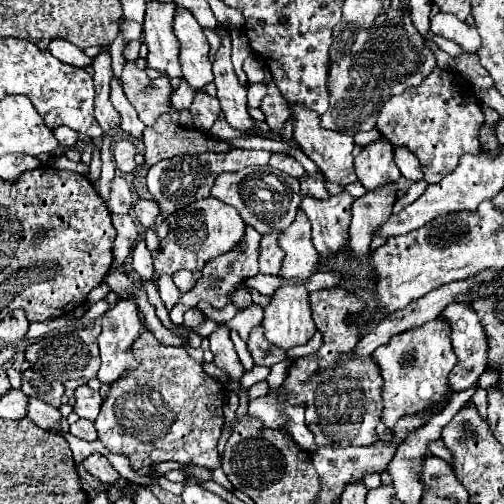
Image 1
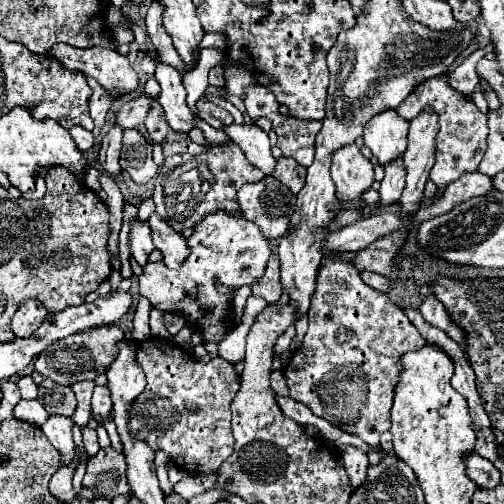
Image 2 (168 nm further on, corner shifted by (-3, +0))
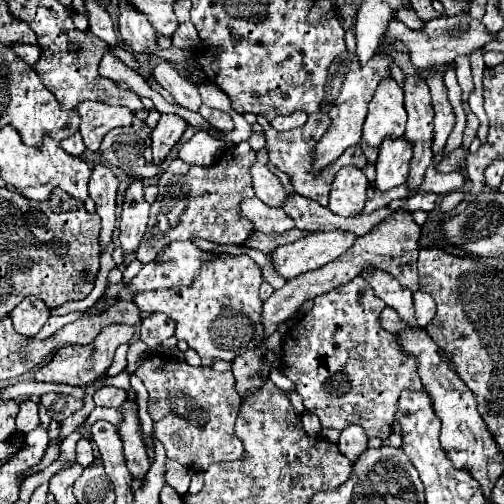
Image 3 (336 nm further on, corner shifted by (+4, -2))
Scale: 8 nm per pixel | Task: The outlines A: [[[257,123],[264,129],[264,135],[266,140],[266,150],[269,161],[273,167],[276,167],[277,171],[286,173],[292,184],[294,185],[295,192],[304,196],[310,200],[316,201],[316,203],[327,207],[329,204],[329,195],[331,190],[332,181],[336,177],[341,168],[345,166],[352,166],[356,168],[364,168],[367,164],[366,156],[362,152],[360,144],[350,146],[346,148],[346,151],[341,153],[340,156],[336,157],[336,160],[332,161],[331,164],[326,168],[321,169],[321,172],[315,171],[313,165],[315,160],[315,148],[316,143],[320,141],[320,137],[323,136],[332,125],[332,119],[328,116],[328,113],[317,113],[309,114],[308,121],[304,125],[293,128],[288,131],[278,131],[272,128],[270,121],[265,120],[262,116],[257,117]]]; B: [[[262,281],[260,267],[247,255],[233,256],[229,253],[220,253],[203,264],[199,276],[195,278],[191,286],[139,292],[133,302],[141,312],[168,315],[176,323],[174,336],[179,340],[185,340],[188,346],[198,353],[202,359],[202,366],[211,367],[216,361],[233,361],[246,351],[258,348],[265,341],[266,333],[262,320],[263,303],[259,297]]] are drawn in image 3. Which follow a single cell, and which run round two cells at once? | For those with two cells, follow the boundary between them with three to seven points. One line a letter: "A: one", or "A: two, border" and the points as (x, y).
A: one
B: one

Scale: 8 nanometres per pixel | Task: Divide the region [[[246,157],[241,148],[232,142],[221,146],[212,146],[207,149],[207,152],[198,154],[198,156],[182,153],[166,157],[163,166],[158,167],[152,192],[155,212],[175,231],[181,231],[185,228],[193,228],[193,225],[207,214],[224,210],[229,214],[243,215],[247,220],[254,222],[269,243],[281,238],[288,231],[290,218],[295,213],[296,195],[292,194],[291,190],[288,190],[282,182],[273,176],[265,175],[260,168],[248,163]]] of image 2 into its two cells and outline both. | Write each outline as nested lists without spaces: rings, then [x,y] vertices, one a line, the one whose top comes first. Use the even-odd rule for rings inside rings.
[[[232,142],[212,146],[198,156],[182,153],[166,157],[163,166],[158,167],[152,192],[155,212],[175,231],[193,228],[200,219],[217,210],[242,215],[236,193],[245,184],[258,182],[266,176],[260,168],[248,163],[246,157],[241,148]]]
[[[266,175],[258,182],[245,184],[236,195],[243,217],[254,222],[269,243],[285,235],[295,213],[296,195],[282,182]]]

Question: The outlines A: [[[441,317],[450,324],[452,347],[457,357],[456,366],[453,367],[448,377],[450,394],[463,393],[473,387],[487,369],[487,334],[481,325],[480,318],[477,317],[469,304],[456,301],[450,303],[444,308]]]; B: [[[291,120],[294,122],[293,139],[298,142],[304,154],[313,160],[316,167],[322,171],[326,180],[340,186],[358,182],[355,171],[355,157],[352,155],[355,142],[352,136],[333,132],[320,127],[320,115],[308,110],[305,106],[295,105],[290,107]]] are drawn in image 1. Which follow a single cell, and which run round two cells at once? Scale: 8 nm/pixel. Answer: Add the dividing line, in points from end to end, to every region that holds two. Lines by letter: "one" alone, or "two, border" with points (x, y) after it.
A: one
B: one

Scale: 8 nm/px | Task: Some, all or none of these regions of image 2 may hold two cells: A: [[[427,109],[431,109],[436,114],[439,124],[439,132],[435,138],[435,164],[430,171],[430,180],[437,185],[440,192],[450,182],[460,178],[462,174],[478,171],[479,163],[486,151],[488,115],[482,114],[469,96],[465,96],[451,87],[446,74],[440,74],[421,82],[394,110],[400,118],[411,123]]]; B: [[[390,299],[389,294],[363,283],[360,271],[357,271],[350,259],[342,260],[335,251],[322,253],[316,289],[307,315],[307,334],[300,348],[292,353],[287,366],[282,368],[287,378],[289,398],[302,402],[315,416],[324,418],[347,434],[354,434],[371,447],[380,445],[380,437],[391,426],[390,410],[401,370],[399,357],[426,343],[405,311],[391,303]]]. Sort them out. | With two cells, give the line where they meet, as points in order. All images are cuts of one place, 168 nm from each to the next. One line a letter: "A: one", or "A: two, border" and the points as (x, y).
A: one
B: one

